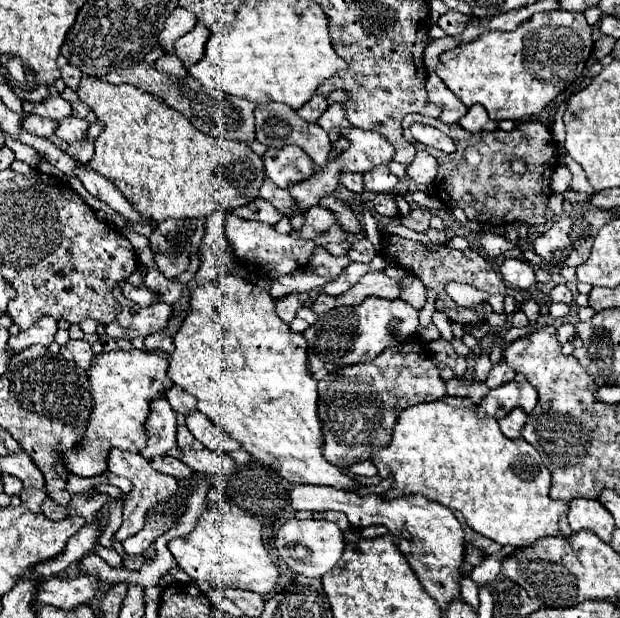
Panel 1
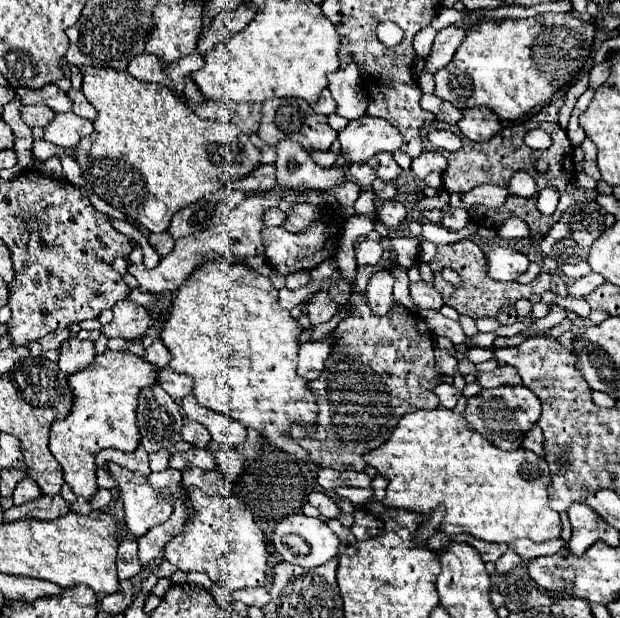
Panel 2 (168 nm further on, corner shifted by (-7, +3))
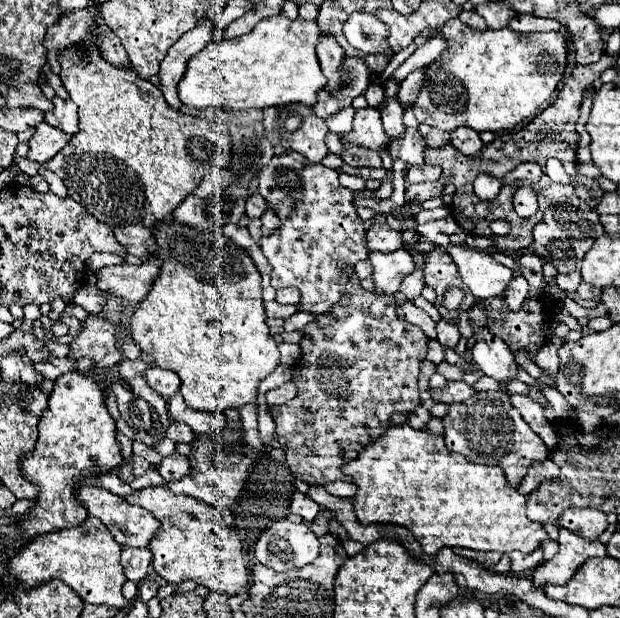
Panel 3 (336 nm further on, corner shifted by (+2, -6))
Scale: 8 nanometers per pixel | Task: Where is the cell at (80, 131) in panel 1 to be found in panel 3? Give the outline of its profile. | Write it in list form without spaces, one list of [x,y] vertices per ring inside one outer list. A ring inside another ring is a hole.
[[[40,123],[36,127],[34,137],[28,141],[30,151],[28,151],[28,159],[36,161],[36,163],[46,163],[48,159],[52,159],[66,143],[70,141],[70,135],[58,131],[56,127],[48,125],[48,123]]]

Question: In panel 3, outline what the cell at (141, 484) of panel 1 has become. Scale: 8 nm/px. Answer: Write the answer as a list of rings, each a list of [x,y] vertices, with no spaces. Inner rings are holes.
[[[84,485],[76,493],[76,499],[78,499],[78,503],[82,503],[86,507],[86,511],[92,517],[100,519],[106,525],[106,529],[112,533],[112,537],[124,547],[146,547],[148,541],[152,539],[152,535],[156,533],[156,529],[160,527],[160,521],[154,515],[150,515],[150,511],[146,511],[146,509],[142,509],[138,505],[130,505],[122,497],[110,493],[110,491],[102,489],[102,487]]]

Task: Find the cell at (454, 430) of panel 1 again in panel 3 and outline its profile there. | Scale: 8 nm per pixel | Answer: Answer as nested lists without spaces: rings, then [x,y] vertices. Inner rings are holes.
[[[410,425],[390,427],[374,443],[368,443],[364,451],[342,467],[344,475],[352,477],[358,487],[354,495],[354,513],[360,523],[392,523],[408,527],[408,531],[422,545],[422,551],[436,555],[442,547],[466,547],[474,551],[522,551],[532,553],[548,533],[540,523],[534,523],[526,515],[528,495],[516,493],[508,483],[500,467],[476,465],[466,461],[462,455],[448,451],[440,435],[430,435],[422,429],[412,429]]]

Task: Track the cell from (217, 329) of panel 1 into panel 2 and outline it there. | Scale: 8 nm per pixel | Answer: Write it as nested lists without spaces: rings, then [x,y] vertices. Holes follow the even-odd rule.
[[[231,254],[217,256],[213,262],[207,262],[195,270],[189,280],[179,286],[169,320],[161,332],[161,340],[173,354],[169,366],[177,374],[187,374],[195,380],[193,394],[201,406],[227,414],[247,428],[255,428],[267,444],[309,462],[309,452],[291,436],[293,424],[307,432],[315,432],[317,424],[317,404],[313,392],[309,390],[309,382],[297,374],[295,362],[303,328],[287,310],[279,306],[277,290],[269,278],[259,276],[255,270],[235,262],[241,262],[241,258]]]

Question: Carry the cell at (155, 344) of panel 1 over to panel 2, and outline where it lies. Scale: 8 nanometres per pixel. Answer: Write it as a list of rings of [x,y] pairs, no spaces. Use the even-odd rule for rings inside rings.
[[[155,338],[155,342],[145,350],[143,358],[157,368],[167,368],[171,362],[171,352],[167,350],[167,346],[163,346],[161,338]]]

